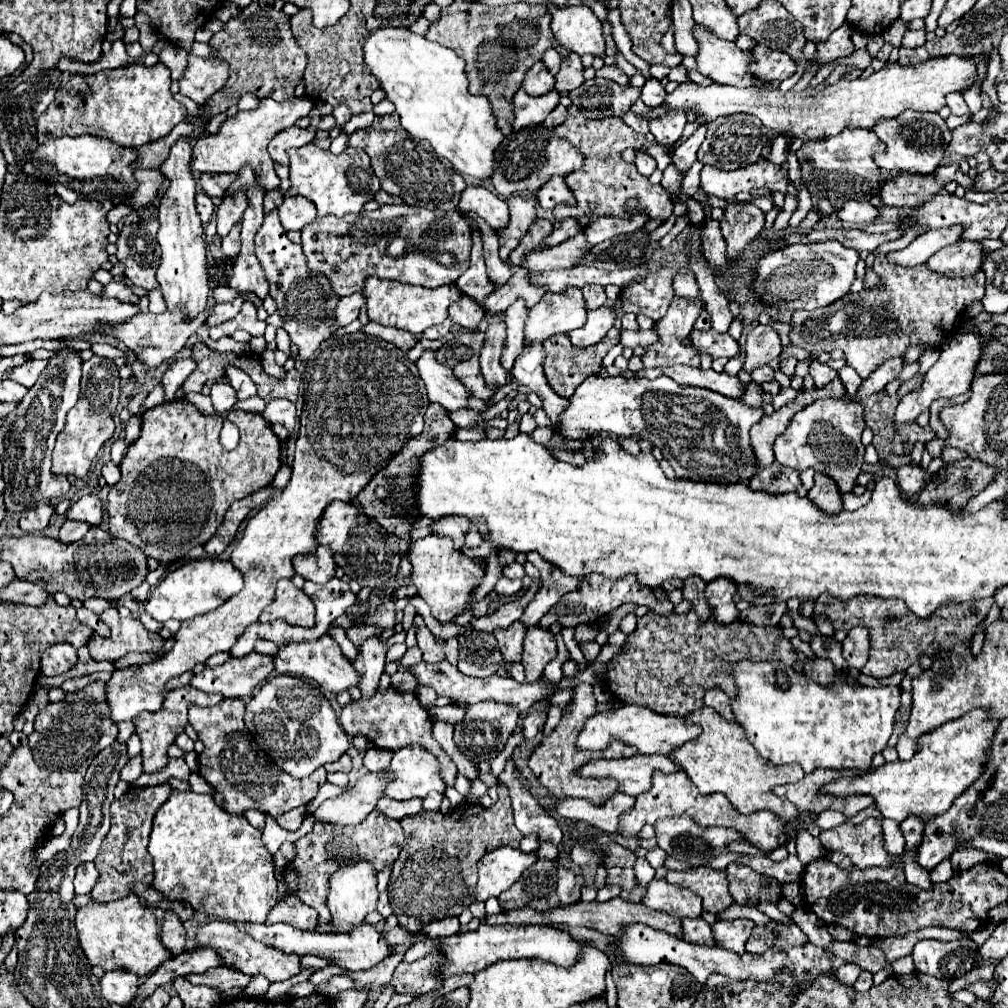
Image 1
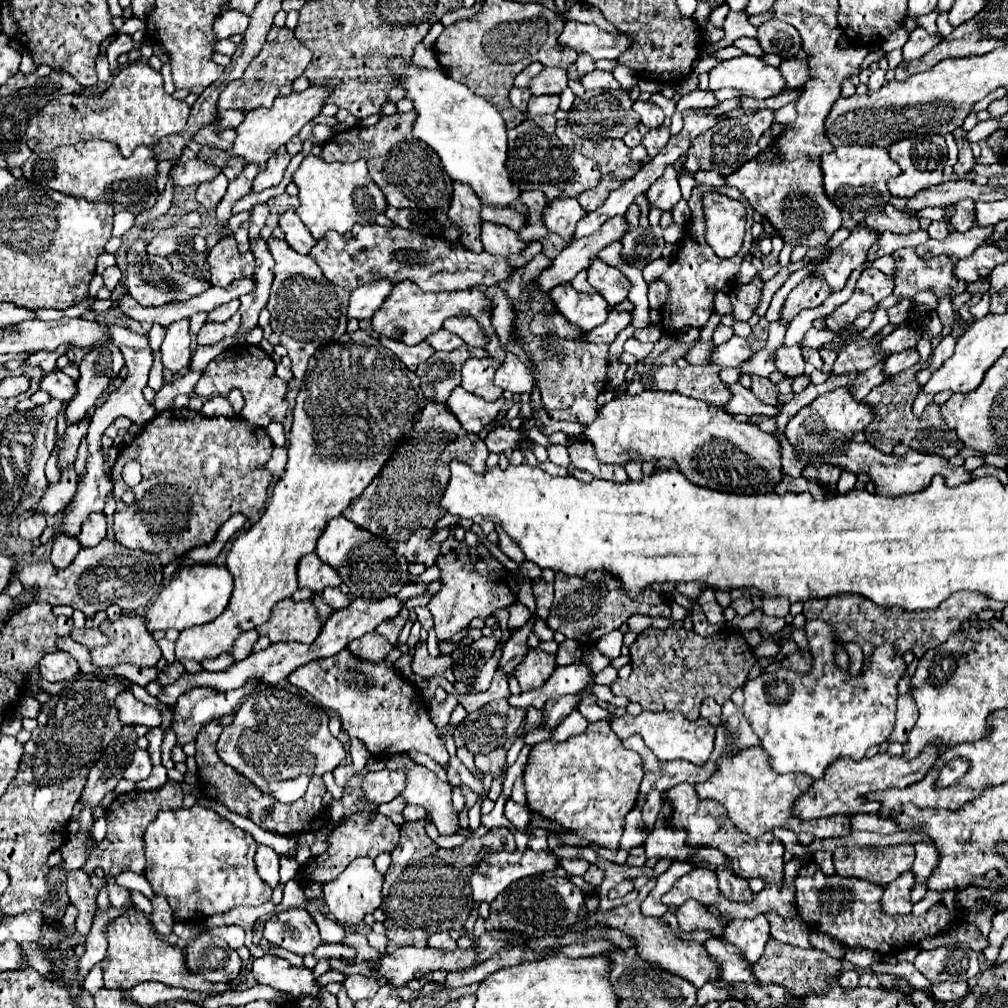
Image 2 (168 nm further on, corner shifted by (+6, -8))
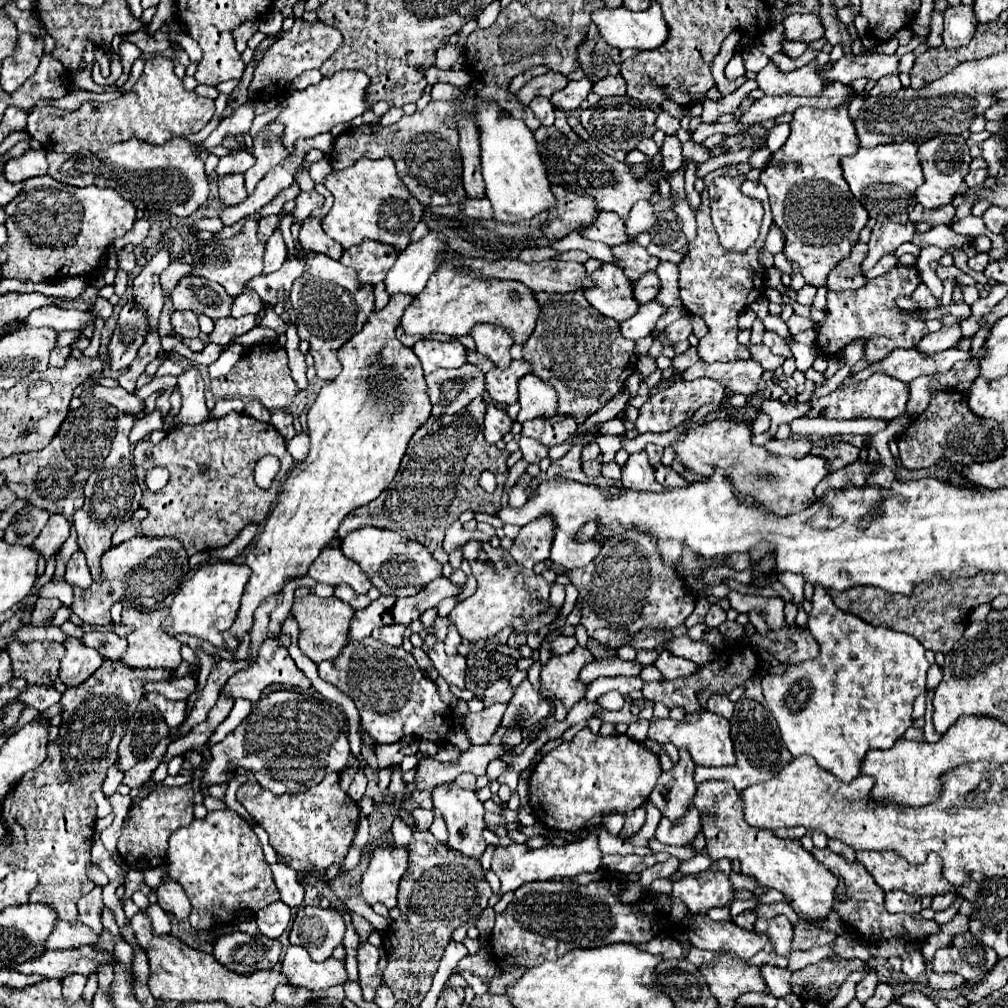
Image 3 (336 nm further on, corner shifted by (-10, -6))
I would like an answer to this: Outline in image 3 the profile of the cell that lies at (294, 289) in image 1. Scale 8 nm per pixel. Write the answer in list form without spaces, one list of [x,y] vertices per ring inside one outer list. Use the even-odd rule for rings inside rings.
[[[302,249],[300,259],[308,263],[308,271],[304,271],[304,275],[296,279],[296,283],[292,285],[290,303],[294,309],[298,335],[300,339],[310,343],[310,355],[314,357],[318,377],[324,381],[332,381],[340,373],[336,351],[366,323],[368,315],[374,309],[374,289],[370,285],[362,285],[356,279],[352,267],[344,267],[340,261],[334,261],[326,255],[306,253],[310,251]]]

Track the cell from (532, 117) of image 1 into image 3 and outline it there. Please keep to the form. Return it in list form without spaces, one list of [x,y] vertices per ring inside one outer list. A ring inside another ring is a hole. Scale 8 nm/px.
[[[582,79],[582,81],[570,81],[562,91],[554,93],[550,97],[552,105],[556,109],[562,109],[562,111],[574,111],[580,107],[580,103],[586,99],[588,91],[592,89],[592,83],[588,79]]]

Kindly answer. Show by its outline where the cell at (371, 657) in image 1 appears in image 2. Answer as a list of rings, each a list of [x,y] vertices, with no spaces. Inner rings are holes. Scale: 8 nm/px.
[[[372,631],[372,633],[366,633],[360,639],[354,639],[348,645],[348,649],[352,649],[352,653],[356,653],[358,657],[368,657],[370,661],[382,661],[382,659],[386,659],[392,645],[388,643],[386,637]]]

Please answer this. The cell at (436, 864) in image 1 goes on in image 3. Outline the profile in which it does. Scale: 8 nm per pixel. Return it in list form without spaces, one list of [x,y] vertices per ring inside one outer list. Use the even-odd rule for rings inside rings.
[[[416,831],[412,835],[410,865],[400,879],[398,891],[398,907],[402,915],[382,935],[382,945],[388,955],[384,981],[398,1001],[412,1007],[422,1003],[454,929],[478,917],[488,907],[490,897],[492,889],[484,879],[478,859],[468,859],[466,855],[452,851],[428,831]]]

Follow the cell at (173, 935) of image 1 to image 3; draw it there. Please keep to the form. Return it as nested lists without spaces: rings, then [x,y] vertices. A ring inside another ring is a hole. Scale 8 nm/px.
[[[164,877],[162,885],[156,889],[156,895],[158,895],[158,905],[168,915],[172,915],[178,921],[188,919],[188,915],[190,915],[190,901],[188,901],[184,889],[178,883],[174,883],[170,877]]]

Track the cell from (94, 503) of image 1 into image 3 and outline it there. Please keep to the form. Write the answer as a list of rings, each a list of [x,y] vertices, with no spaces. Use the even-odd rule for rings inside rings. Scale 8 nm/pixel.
[[[124,521],[114,533],[112,533],[112,545],[120,545],[122,541],[128,541],[136,535],[136,527],[130,521]]]

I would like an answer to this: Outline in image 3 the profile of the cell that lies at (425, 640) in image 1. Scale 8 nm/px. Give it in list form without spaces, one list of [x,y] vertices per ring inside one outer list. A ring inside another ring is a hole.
[[[438,641],[432,649],[428,649],[428,657],[432,659],[440,677],[446,679],[448,685],[456,685],[464,689],[464,671],[466,671],[466,657],[462,655],[446,655],[444,643]]]

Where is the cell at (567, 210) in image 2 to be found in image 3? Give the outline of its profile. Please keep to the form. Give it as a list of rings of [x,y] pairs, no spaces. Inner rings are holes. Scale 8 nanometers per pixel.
[[[600,211],[600,215],[596,215],[596,223],[592,223],[592,227],[580,227],[578,233],[586,239],[602,241],[610,247],[626,241],[624,219],[620,219],[618,215],[612,215],[610,211]]]

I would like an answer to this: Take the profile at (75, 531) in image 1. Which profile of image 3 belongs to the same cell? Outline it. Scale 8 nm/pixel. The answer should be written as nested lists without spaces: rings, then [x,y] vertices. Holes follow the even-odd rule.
[[[76,551],[72,555],[72,559],[68,561],[68,565],[66,565],[66,581],[72,583],[72,585],[78,585],[82,589],[90,587],[92,577],[90,577],[90,571],[88,571],[88,565],[86,565],[86,559],[84,559],[82,551]]]

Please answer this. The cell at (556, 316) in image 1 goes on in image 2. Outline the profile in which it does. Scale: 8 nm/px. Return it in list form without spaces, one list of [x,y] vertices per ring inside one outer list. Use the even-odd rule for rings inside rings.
[[[570,283],[552,289],[552,299],[560,307],[560,313],[584,331],[602,325],[610,311],[598,293],[578,293]]]

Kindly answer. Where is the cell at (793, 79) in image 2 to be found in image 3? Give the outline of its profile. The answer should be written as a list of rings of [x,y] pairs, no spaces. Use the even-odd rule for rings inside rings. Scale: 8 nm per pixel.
[[[842,55],[838,61],[828,61],[820,69],[820,77],[824,81],[840,81],[844,85],[850,85],[854,79],[866,77],[878,81],[884,75],[898,73],[898,57],[896,55]]]

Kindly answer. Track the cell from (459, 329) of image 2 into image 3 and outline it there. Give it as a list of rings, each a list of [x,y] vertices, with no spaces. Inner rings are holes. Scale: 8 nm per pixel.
[[[480,323],[480,325],[472,327],[470,335],[476,343],[476,349],[482,355],[490,357],[496,367],[506,369],[510,365],[512,357],[508,351],[512,347],[512,337],[502,327],[496,327],[490,323]]]

